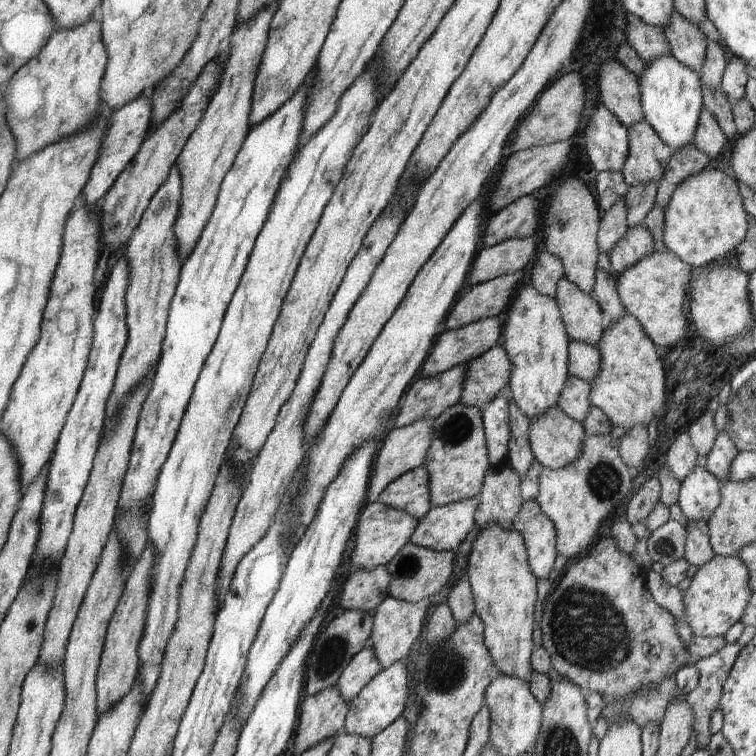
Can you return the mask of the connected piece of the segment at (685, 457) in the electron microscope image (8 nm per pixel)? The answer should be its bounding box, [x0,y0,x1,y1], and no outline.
[665,432,698,482]

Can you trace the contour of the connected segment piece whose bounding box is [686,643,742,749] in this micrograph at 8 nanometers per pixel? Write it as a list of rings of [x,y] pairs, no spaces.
[[[738,643],[724,645],[720,651],[695,662],[700,673],[699,682],[694,690],[686,695],[686,700],[693,712],[693,728],[698,732],[696,734],[698,748],[707,748],[712,736],[709,725],[710,716],[719,706],[723,686],[741,650],[742,646]]]

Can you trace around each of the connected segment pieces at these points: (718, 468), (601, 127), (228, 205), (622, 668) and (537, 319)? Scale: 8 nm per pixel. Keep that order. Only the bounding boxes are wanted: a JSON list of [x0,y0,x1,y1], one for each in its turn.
[[705,430,739,481],[584,105,629,171],[115,68,315,579],[541,536,689,704],[501,284,569,421]]

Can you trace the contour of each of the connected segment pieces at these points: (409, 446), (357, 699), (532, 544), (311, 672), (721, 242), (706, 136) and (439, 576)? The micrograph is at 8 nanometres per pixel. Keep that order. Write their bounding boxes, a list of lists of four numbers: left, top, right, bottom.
[[365,419,433,503],[343,661,410,739],[512,500,558,579],[303,611,373,697],[664,167,749,268],[693,109,728,159],[385,541,455,603]]

